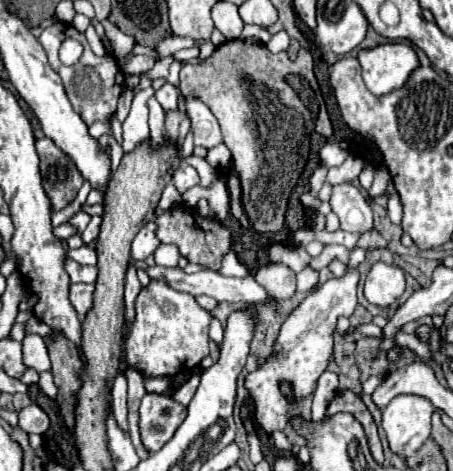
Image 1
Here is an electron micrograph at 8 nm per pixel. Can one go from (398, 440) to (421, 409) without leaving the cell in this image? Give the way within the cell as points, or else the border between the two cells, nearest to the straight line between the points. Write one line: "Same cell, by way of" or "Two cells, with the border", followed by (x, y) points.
Same cell, by way of (415, 425)

